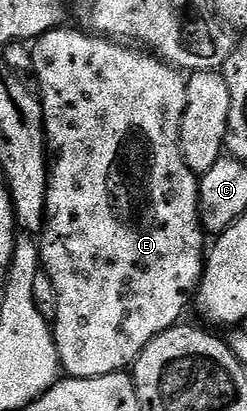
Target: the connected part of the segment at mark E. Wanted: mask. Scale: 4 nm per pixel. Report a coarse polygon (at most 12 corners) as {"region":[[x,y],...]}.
{"region":[[33,41],[60,368],[129,369],[208,255],[187,77]]}

